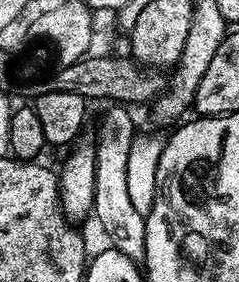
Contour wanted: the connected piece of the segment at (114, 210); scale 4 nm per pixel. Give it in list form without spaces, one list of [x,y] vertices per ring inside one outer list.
[[[113,104],[97,122],[97,138],[93,142],[95,154],[95,188],[92,217],[101,221],[105,234],[110,238],[112,249],[123,252],[132,262],[145,261],[145,215],[131,204],[131,192],[127,192],[127,160],[139,131],[133,123],[128,105]]]

